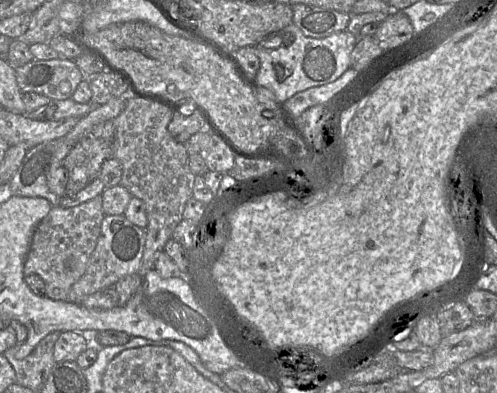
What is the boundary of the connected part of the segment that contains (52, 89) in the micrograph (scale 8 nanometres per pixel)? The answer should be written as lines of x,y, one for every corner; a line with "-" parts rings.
33,59
21,67
15,67
16,80
21,92
45,95
51,101
71,98
85,75
74,60

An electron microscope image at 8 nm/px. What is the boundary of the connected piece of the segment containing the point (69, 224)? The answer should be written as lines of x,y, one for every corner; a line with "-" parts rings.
101,195
70,208
53,206
34,231
24,263
24,276
39,275
45,282
48,298
68,302
72,285
86,271
100,235
103,218

